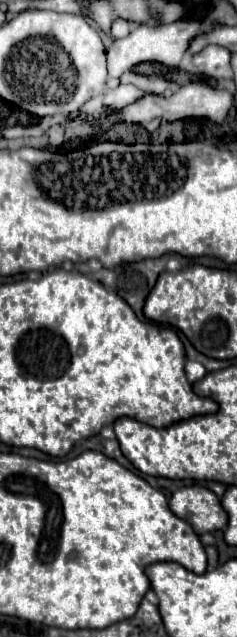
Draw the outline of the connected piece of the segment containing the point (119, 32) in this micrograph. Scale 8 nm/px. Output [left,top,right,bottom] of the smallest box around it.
[110,17,130,39]

